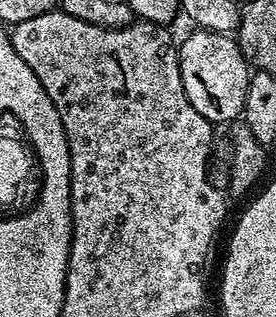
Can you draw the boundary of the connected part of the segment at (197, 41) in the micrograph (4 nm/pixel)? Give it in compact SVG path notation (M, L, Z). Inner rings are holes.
M201 29L191 32L186 40L178 43L180 81L184 81L184 93L192 109L196 109L196 113L200 113L200 117L207 119L210 124L233 124L244 109L244 97L248 97L251 64L246 62L246 54L238 47L234 35L221 35Z

